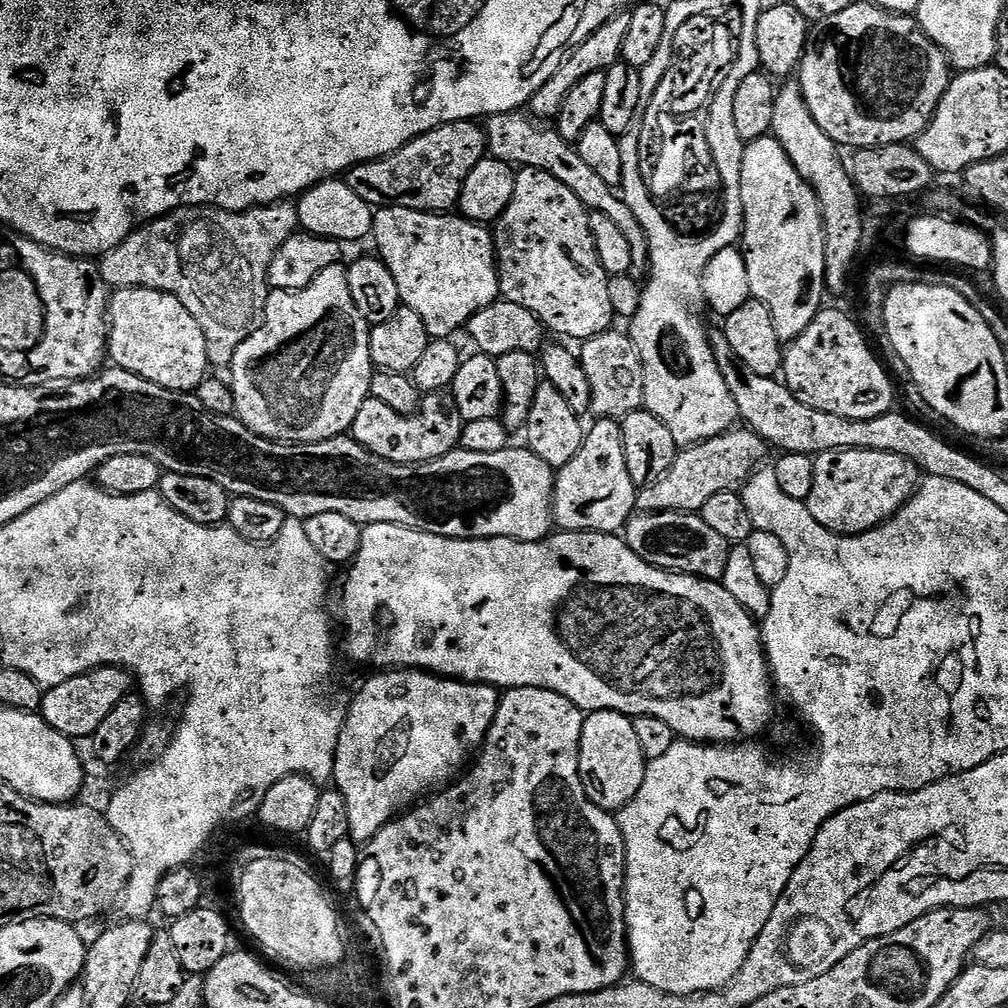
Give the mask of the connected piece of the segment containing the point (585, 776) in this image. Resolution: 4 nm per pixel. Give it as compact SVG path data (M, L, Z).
M590 712L585 715L584 729L580 739L580 777L582 786L590 798L603 812L619 813L620 809L638 794L648 769L648 761L642 754L642 746L638 746L638 734L634 734L633 717L624 716L621 712Z

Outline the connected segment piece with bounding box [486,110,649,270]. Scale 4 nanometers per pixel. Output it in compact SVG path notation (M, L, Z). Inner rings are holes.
M517 110L487 117L486 135L491 159L501 160L520 168L537 168L558 178L558 182L562 182L562 186L570 186L570 190L574 190L574 194L578 194L578 198L589 212L606 214L606 218L610 218L610 222L618 225L618 231L625 236L626 242L630 242L633 269L647 269L649 267L648 239L638 218L634 218L634 210L630 210L623 195L603 181L594 169L582 159L582 154L578 154L576 147L556 133L555 127L548 125L547 128L544 125L547 123L528 114L523 116L524 114L523 111Z

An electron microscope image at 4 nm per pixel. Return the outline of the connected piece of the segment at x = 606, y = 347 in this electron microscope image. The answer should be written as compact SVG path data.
M609 330L594 338L583 341L579 345L578 355L582 362L582 370L586 370L586 379L590 381L590 398L592 399L591 415L605 420L623 420L632 412L644 408L644 363L638 346L634 346L631 335L627 331Z

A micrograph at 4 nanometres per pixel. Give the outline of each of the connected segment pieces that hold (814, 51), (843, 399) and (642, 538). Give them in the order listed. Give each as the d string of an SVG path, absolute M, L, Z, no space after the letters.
M855 2L841 13L819 21L811 29L798 69L800 89L810 114L814 114L814 122L844 150L915 141L932 121L953 75L948 55L921 30L915 15L888 12L873 2Z
M825 307L806 330L787 345L782 380L788 389L814 410L839 414L842 418L865 420L893 411L892 380L872 353L864 332L844 312Z
M645 512L633 515L628 521L627 528L622 533L623 539L627 540L630 550L638 554L650 566L664 568L667 572L680 572L684 576L699 576L701 580L723 581L726 570L726 558L730 542L722 538L722 534L706 526L706 522L699 514L691 512Z

